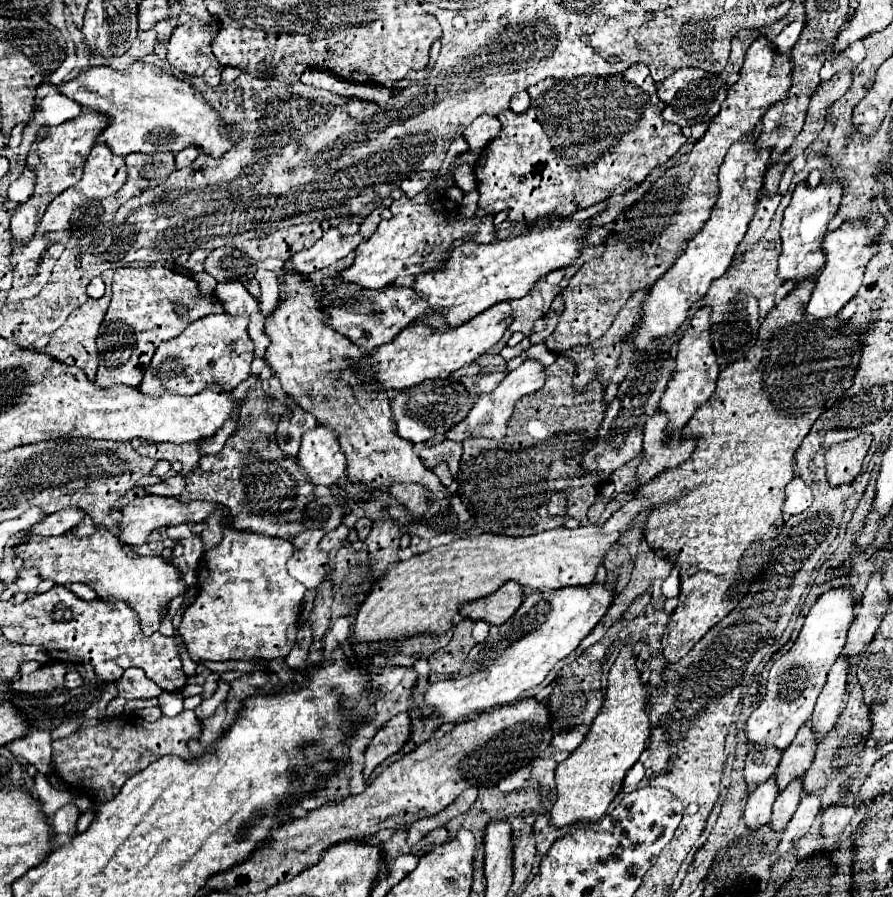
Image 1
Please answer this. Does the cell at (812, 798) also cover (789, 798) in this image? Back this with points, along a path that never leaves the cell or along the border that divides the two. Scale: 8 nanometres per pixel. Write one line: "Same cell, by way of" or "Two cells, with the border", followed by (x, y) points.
Two cells, with the border (780, 835), (794, 816), (803, 794)

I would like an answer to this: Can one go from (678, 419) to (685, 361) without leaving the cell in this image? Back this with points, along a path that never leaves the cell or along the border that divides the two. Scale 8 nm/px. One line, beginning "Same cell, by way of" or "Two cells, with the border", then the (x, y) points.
Same cell, by way of (683, 415), (701, 370)

